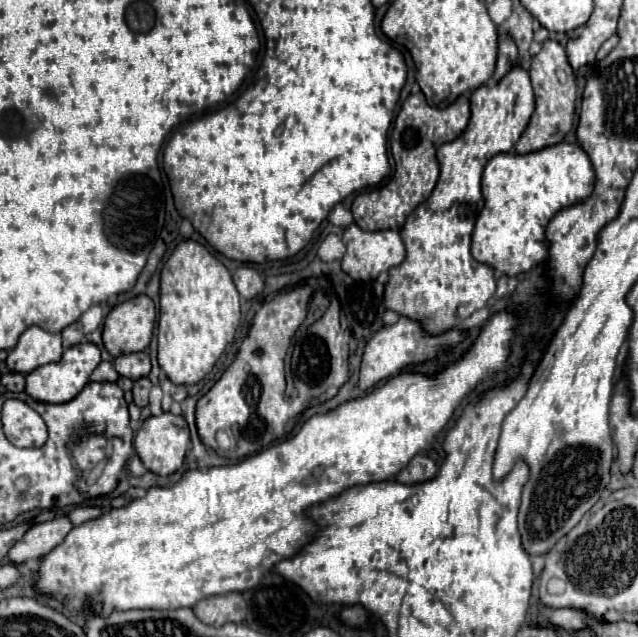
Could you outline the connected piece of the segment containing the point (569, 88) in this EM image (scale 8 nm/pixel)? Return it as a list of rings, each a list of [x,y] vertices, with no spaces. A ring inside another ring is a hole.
[[[545,40],[541,44],[541,52],[537,56],[533,56],[531,60],[531,84],[535,90],[535,112],[529,120],[529,126],[525,128],[525,132],[521,134],[519,142],[515,144],[515,150],[519,154],[527,154],[527,152],[535,152],[553,144],[563,142],[565,134],[571,130],[573,126],[573,116],[575,116],[575,96],[577,96],[577,82],[575,82],[575,74],[567,62],[567,54],[565,48],[557,42],[557,40]],[[557,68],[563,68],[567,72],[567,82],[561,84],[557,78]]]

